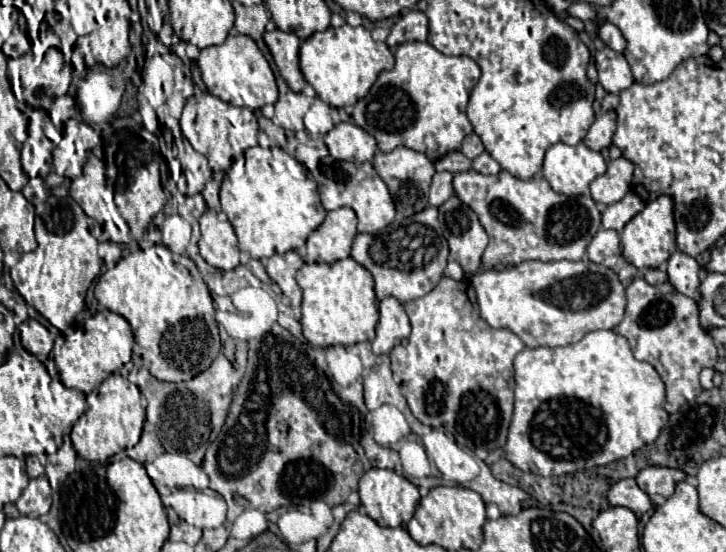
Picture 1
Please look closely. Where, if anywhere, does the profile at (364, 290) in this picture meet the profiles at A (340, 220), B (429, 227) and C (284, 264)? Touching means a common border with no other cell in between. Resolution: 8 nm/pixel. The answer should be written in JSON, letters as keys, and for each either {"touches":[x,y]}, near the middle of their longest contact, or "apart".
{"A":{"touches":[334,261]},"B":{"touches":[369,273]},"C":{"touches":[297,283]}}

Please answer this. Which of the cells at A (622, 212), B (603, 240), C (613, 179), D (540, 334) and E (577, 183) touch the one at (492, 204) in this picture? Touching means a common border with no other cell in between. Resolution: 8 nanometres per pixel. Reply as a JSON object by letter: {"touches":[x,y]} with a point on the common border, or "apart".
{"A":{"touches":[600,218]},"B":{"touches":[590,241]},"C":{"touches":[594,200]},"D":{"touches":[546,261]},"E":{"touches":[556,191]}}

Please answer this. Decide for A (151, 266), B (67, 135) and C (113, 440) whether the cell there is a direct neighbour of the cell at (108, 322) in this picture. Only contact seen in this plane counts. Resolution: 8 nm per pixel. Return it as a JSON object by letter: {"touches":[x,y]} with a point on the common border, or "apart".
{"A":{"touches":[119,315]},"B":"apart","C":{"touches":[102,381]}}

